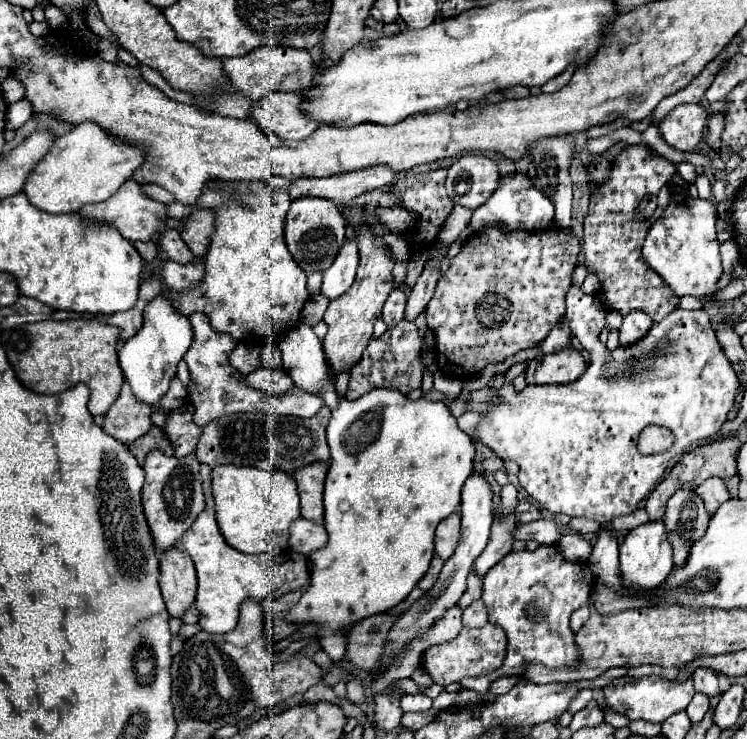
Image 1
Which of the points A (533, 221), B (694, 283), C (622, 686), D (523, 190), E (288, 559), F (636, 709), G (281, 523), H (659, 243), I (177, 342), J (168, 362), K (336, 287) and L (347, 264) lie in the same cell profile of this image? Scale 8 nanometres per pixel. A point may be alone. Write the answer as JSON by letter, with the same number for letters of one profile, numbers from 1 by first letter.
{"A":1,"B":2,"C":3,"D":1,"E":4,"F":3,"G":5,"H":2,"I":6,"J":6,"K":7,"L":7}

